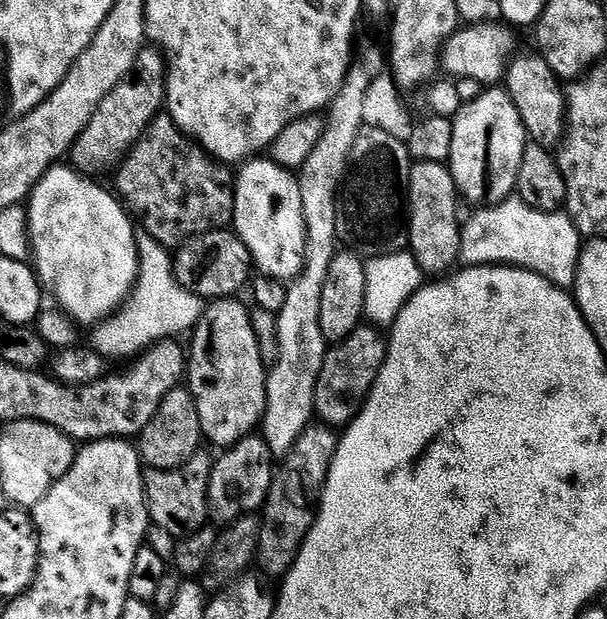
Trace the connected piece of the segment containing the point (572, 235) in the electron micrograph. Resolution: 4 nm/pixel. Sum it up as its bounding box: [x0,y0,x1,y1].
[461,198,584,290]

